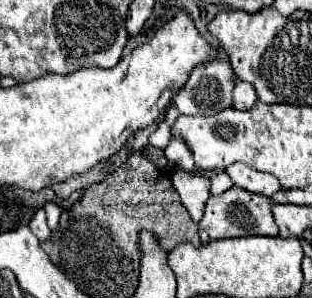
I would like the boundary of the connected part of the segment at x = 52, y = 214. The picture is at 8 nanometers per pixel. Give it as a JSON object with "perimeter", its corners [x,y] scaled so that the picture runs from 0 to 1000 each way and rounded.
{"perimeter":[[[151,681],[144,688],[144,708],[151,708],[151,742],[157,742],[157,762],[176,768],[183,748],[189,748],[189,728],[202,715],[202,695],[183,688],[183,681]]]}

